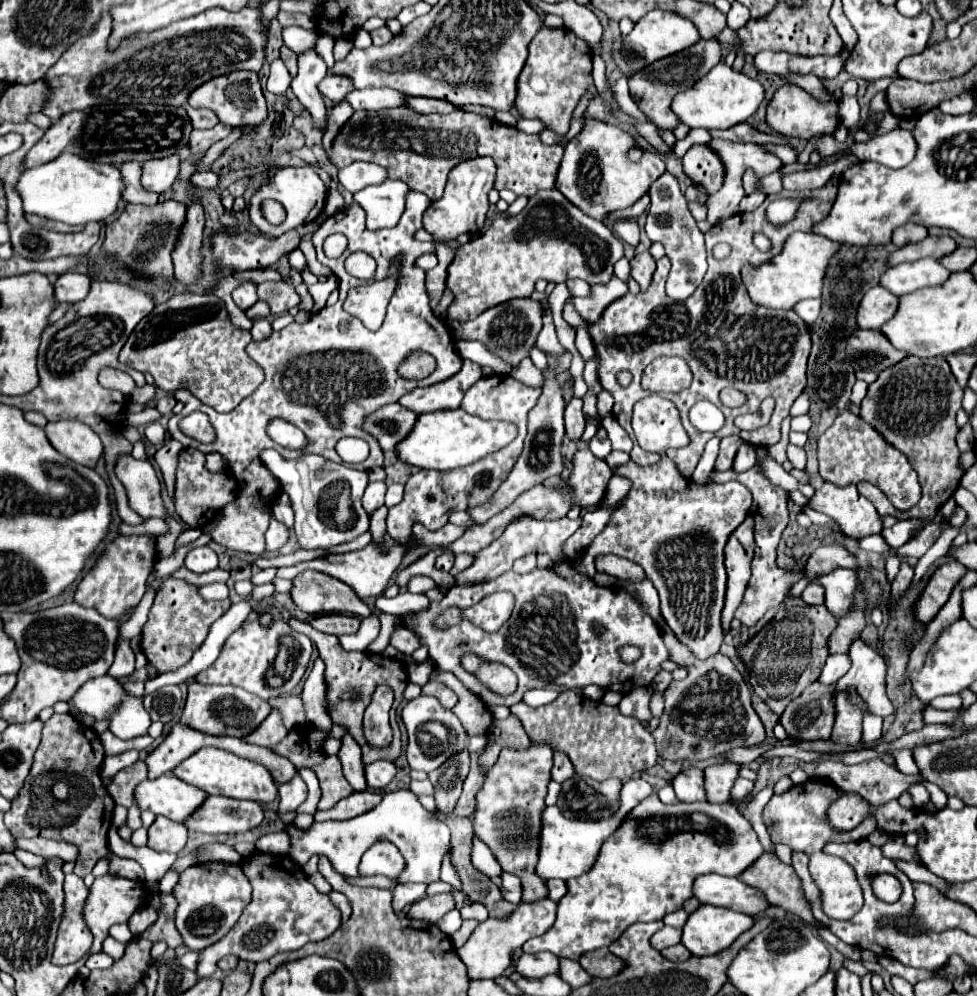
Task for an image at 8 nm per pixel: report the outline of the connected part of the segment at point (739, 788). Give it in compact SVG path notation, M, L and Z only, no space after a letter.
M739 778L739 780L735 780L735 784L731 788L731 798L733 800L745 800L751 790L753 790L753 782L745 780L745 778Z

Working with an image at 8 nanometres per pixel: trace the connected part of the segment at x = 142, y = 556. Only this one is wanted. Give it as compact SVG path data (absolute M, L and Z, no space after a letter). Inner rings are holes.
M117 536L107 548L97 556L93 568L85 574L81 584L75 590L75 602L87 608L103 612L107 618L119 618L125 608L131 608L141 602L145 594L145 582L151 574L151 568L157 560L157 536Z

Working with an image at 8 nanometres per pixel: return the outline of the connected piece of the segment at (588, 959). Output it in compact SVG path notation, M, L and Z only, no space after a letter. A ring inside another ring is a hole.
M597 948L597 950L585 952L579 958L579 964L587 970L587 974L597 976L597 978L615 976L623 968L623 962L617 956L613 956L609 948Z

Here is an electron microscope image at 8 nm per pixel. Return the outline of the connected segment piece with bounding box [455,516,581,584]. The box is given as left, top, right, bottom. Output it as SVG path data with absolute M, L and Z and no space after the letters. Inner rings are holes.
M519 516L519 518L515 518L505 528L505 532L493 544L489 544L481 552L477 552L473 564L455 578L455 584L489 582L489 580L501 576L503 572L511 570L513 562L517 558L521 558L521 556L527 556L527 554L549 554L551 560L557 564L557 562L561 562L565 558L563 546L575 534L575 530L579 528L579 524L581 524L581 518L579 520L569 520L569 518L561 518L561 520L537 520L533 516Z

